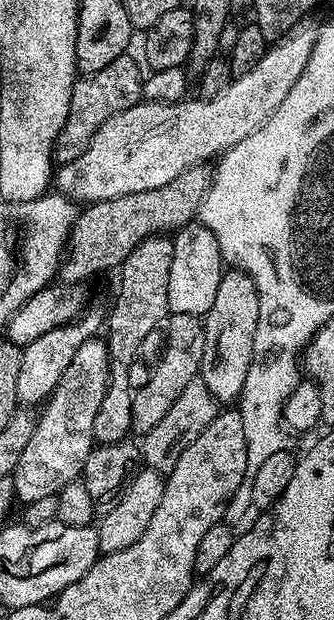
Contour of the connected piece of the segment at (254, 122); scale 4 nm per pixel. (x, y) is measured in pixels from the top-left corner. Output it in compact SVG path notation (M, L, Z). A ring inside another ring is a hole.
M313 18L295 22L287 34L266 47L263 58L259 58L259 63L252 70L247 70L247 74L242 76L233 76L228 86L215 96L197 100L186 98L170 104L145 100L115 114L115 118L107 118L107 122L99 126L95 138L91 138L87 150L83 150L75 162L67 162L56 169L56 191L69 200L88 206L100 200L123 198L123 194L139 194L139 190L156 190L158 186L167 186L167 182L183 174L183 170L220 157L228 148L243 142L243 138L255 134L255 130L259 130L259 126L263 126L263 122L267 122L267 118L279 110L279 102L283 102L291 86L299 82L299 74L303 74L311 58L311 50L315 50L318 31L318 21L313 21Z

